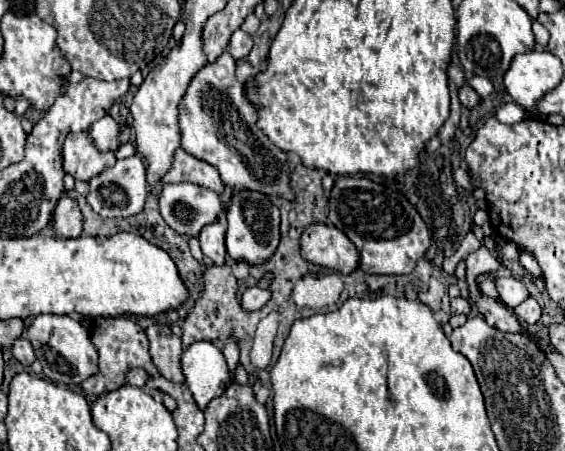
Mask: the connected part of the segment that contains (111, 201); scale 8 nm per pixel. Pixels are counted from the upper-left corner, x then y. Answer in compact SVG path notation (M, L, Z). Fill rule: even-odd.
M140 155L116 161L114 167L106 169L102 175L96 175L90 179L90 191L88 191L88 205L104 219L122 219L136 215L144 209L148 197L148 183L146 183L146 167Z

